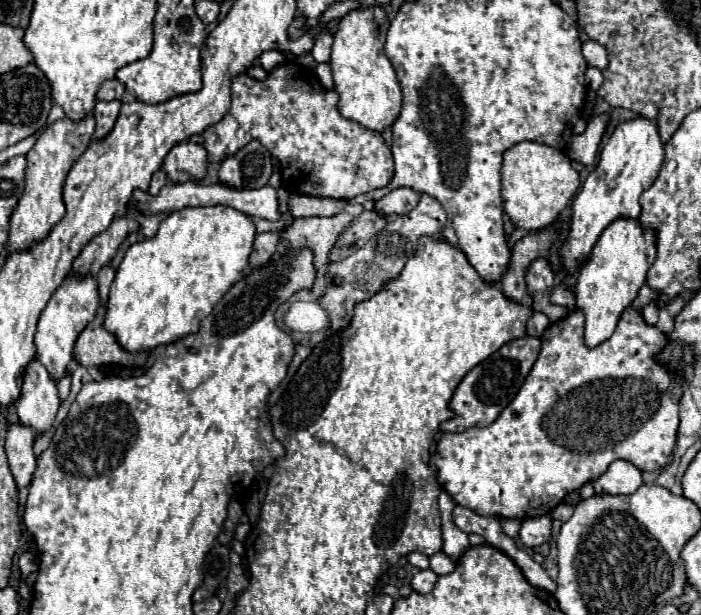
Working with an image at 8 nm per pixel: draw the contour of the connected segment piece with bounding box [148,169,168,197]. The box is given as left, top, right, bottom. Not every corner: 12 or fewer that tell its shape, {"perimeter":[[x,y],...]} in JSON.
{"perimeter":[[160,169],[152,175],[148,193],[156,197],[166,185],[168,177]]}

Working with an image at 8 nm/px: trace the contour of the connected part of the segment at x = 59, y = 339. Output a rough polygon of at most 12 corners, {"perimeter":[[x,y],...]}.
{"perimeter":[[96,277],[62,281],[40,315],[36,357],[52,379],[100,305]]}

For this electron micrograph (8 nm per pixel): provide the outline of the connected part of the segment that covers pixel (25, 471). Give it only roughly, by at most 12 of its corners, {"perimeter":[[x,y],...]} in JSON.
{"perimeter":[[12,423],[6,455],[18,487],[36,471],[34,429]]}

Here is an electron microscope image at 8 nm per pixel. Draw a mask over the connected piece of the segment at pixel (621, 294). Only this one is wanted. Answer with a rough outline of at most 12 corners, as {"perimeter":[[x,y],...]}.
{"perimeter":[[634,219],[604,229],[576,281],[594,349],[616,329],[656,259]]}

